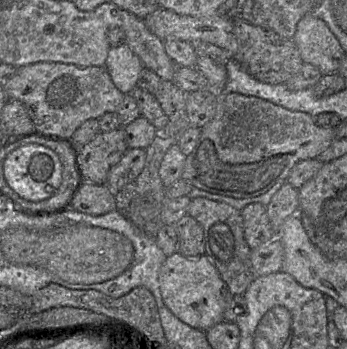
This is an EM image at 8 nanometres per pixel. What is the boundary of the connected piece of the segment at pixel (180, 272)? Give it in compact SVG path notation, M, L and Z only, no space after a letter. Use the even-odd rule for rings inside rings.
M175 252L167 256L159 272L159 287L166 307L179 320L202 331L207 331L212 326L223 322L223 312L230 306L232 297L219 272L205 255L197 258L189 258L179 252Z

